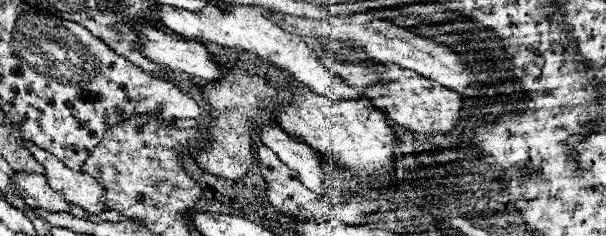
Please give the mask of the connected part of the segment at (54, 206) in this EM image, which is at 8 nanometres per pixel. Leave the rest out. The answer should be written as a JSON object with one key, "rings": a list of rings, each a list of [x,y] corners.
{"rings":[[[16,173],[18,179],[16,187],[22,189],[22,199],[32,209],[44,209],[54,213],[70,213],[72,203],[64,199],[64,195],[58,195],[46,181],[44,175],[30,175],[30,173]]]}

